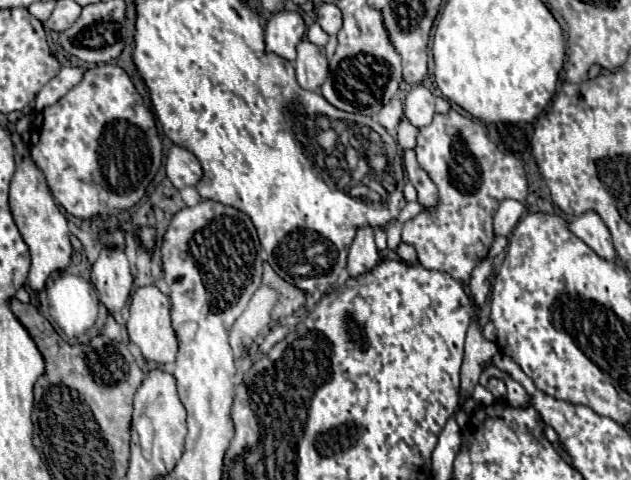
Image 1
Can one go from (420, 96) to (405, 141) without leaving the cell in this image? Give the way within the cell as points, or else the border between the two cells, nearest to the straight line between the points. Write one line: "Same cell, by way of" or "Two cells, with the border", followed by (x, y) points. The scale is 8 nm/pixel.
Two cells, with the border (404, 115), (409, 119), (409, 122), (411, 122), (411, 124), (413, 124), (413, 126), (416, 126), (418, 129)

